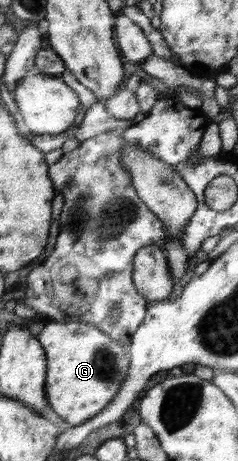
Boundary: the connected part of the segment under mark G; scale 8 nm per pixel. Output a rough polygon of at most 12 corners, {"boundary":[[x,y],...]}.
{"boundary":[[46,321],[46,395],[71,426],[113,402],[128,350],[99,326]]}

